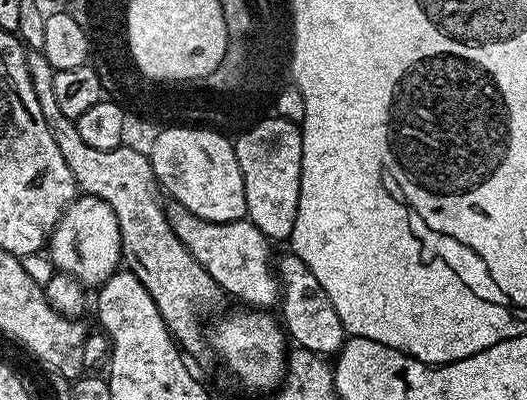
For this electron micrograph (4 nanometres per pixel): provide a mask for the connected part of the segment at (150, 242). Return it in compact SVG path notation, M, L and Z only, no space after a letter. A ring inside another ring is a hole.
M29 50L26 65L30 69L30 85L34 85L34 97L38 97L38 105L42 108L42 117L46 117L46 125L54 142L62 152L66 165L70 165L70 173L74 173L77 188L83 194L106 201L106 205L114 209L114 217L118 217L122 259L127 270L133 271L138 281L142 281L144 288L152 294L154 305L158 305L158 313L162 313L168 332L177 344L189 356L198 354L206 347L204 322L217 314L215 311L219 309L220 302L225 302L226 296L214 277L210 277L210 273L206 273L206 269L194 261L186 245L178 241L174 229L170 229L156 175L152 172L151 158L145 152L143 155L128 147L129 145L109 151L86 145L78 133L75 119L62 113L62 108L54 97L56 71L50 61L46 61L44 52Z

